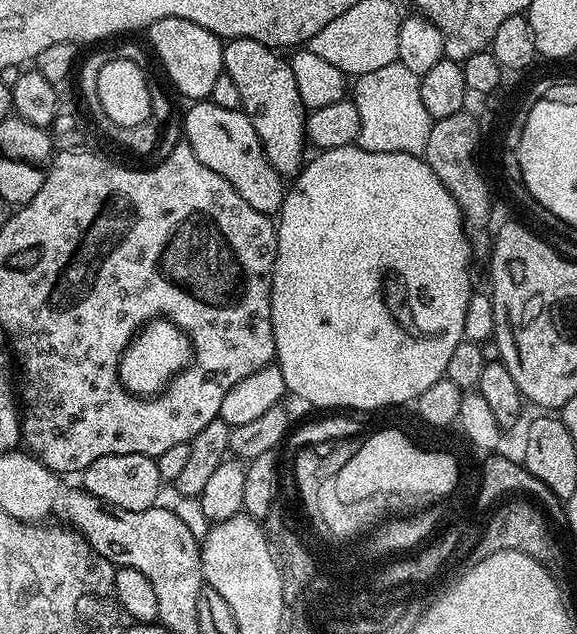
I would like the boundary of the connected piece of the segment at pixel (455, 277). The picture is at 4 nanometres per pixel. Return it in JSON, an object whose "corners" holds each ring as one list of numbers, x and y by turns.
{"corners":[[355,143,353,145,345,145,344,147,336,147,335,149,319,152,317,156,318,158,316,158,315,161,307,160,305,164,303,164,300,172,293,178,292,184,294,184,294,186,292,186,291,189,289,186,289,188,285,190,280,216,276,221,278,250,274,256,274,270,270,272,270,314,272,315,272,327,274,328,276,364,279,371,284,375,284,383,291,394,295,393,300,400,307,401,310,405,319,405,322,409,328,409,324,411,382,409,385,405,402,405,405,401,413,402,424,391,428,391,428,387,432,387,432,383,436,383,445,378,448,359,452,359,452,351,454,351,458,344,464,340,466,335,464,331,464,315,466,314,466,304,472,292,472,286,470,286,470,261,472,262,472,250,470,248,470,239,466,232,466,226,462,219,462,212,456,203,456,199,452,199,452,195,444,187,444,183,440,183,440,179,436,179,432,167,428,167,426,160,417,153,368,151,367,149,363,149,361,145]]}

